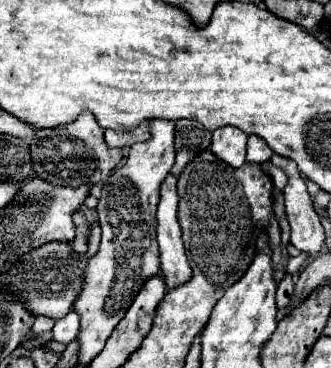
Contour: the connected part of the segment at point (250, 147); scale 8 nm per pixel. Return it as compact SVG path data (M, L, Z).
M255 135L249 137L249 143L247 143L247 161L249 163L265 163L265 161L269 161L271 155L273 155L273 151L267 147L267 143L263 143Z

